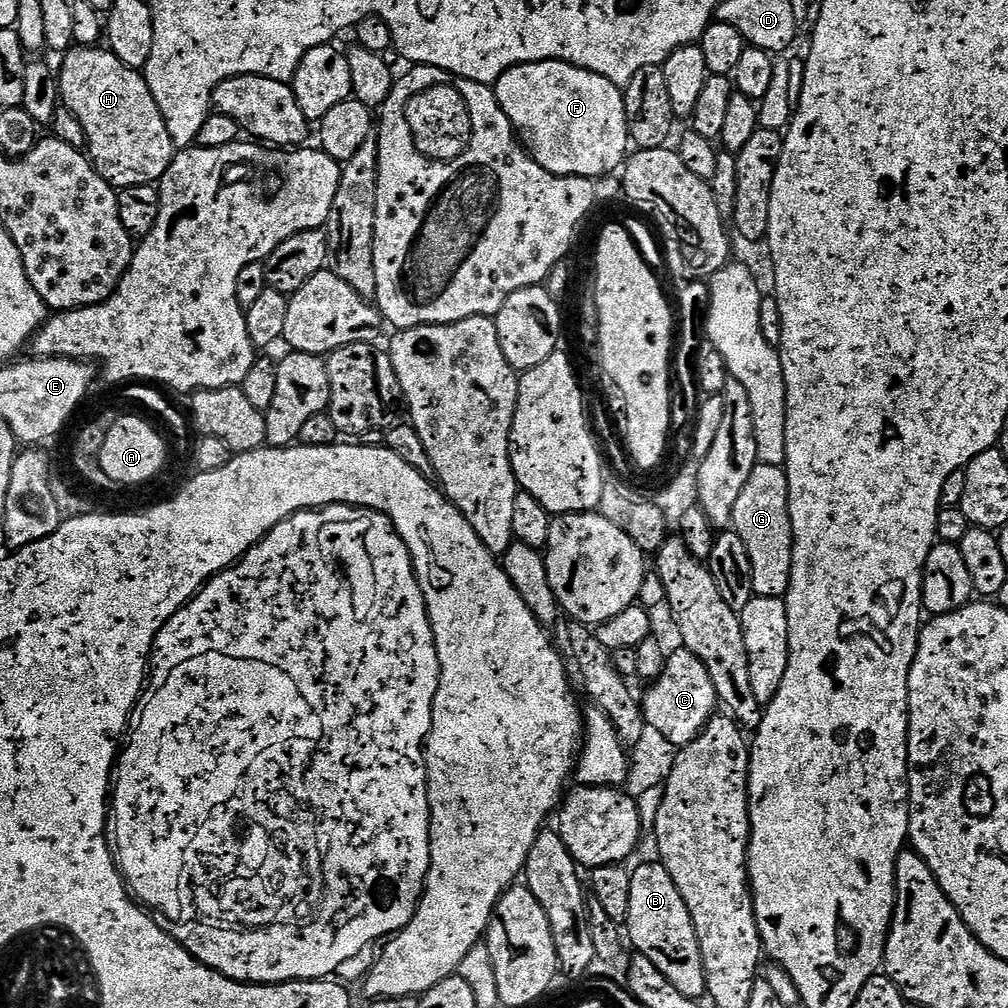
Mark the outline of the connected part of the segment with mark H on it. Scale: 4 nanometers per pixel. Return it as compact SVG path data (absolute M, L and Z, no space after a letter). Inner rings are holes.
M76 46L63 53L64 65L58 68L58 87L63 107L70 111L82 122L82 130L86 141L86 152L92 161L92 165L98 170L102 178L106 178L113 188L129 188L139 184L155 185L166 174L174 155L174 145L170 138L170 130L166 130L166 121L162 118L162 110L158 110L158 102L154 102L154 94L150 94L150 86L146 86L143 75L137 69L126 66L114 53L104 46Z

